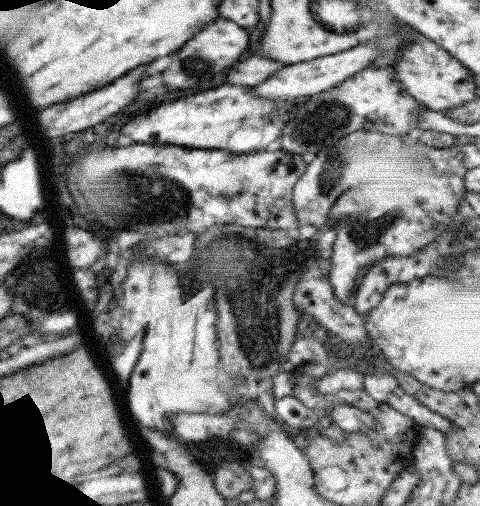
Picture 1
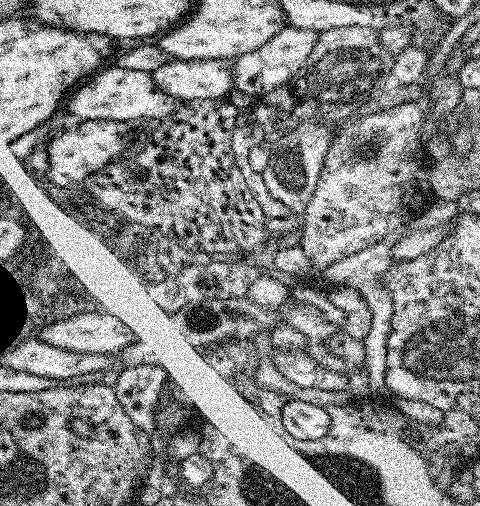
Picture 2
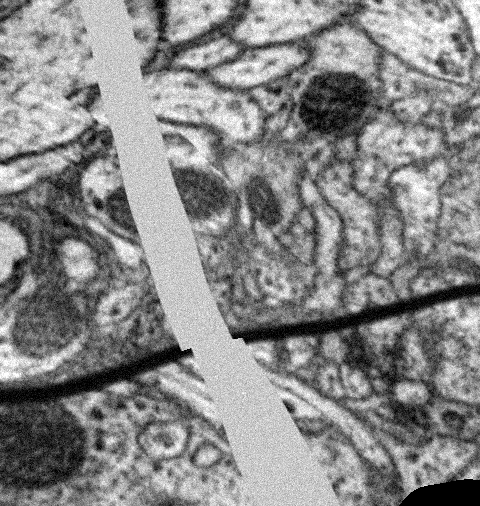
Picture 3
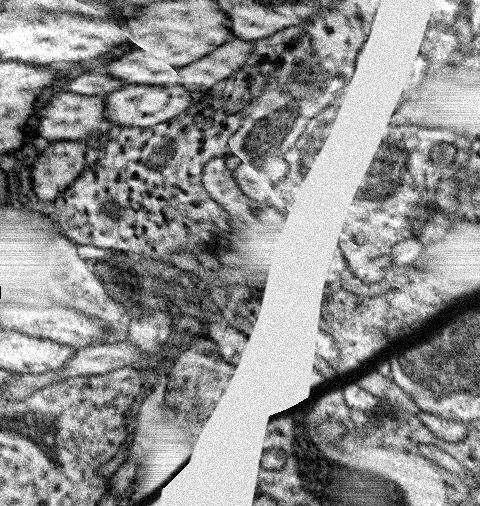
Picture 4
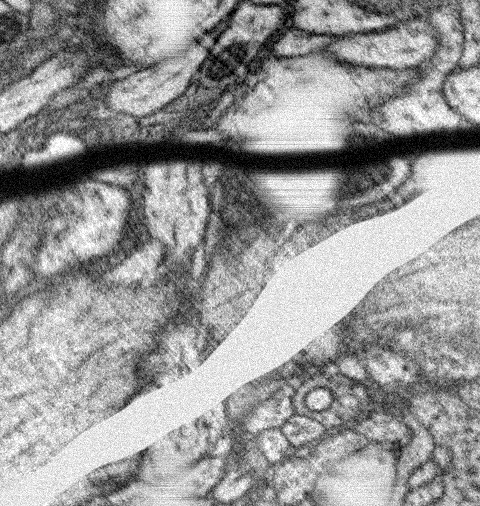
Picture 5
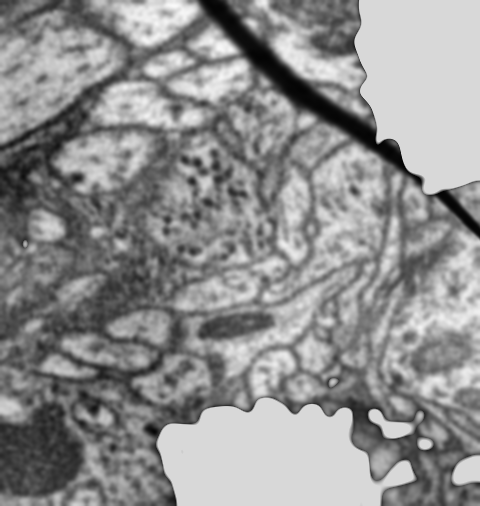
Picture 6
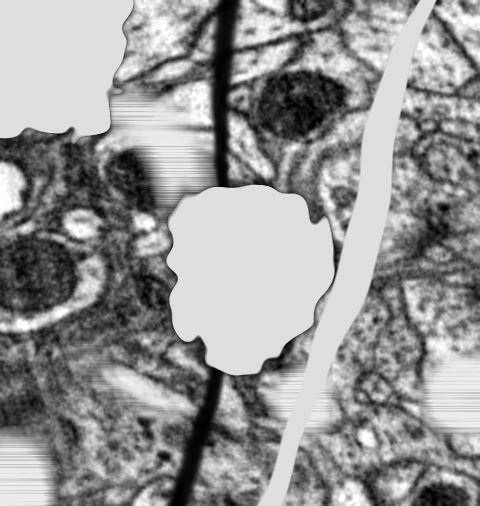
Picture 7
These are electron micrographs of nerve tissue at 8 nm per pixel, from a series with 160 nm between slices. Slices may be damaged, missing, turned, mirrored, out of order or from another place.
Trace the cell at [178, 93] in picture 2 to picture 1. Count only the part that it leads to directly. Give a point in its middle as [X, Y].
[296, 81]

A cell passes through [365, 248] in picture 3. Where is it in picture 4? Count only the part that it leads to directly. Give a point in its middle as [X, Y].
[385, 193]

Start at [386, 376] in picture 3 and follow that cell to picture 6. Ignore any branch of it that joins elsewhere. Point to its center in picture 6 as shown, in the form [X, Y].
[352, 321]

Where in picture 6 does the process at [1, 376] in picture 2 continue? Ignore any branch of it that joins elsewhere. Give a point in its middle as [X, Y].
[52, 364]

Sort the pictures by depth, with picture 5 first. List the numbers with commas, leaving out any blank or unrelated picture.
5, 1, 7, 3, 6, 2, 4

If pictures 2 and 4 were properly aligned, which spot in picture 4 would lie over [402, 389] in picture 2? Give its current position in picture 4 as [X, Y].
[412, 402]

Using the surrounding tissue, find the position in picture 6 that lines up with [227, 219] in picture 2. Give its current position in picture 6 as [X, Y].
[219, 226]

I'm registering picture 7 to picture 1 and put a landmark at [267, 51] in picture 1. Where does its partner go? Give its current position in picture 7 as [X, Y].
[244, 31]

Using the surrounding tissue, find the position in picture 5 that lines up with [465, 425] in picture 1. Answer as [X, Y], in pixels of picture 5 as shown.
[462, 422]

